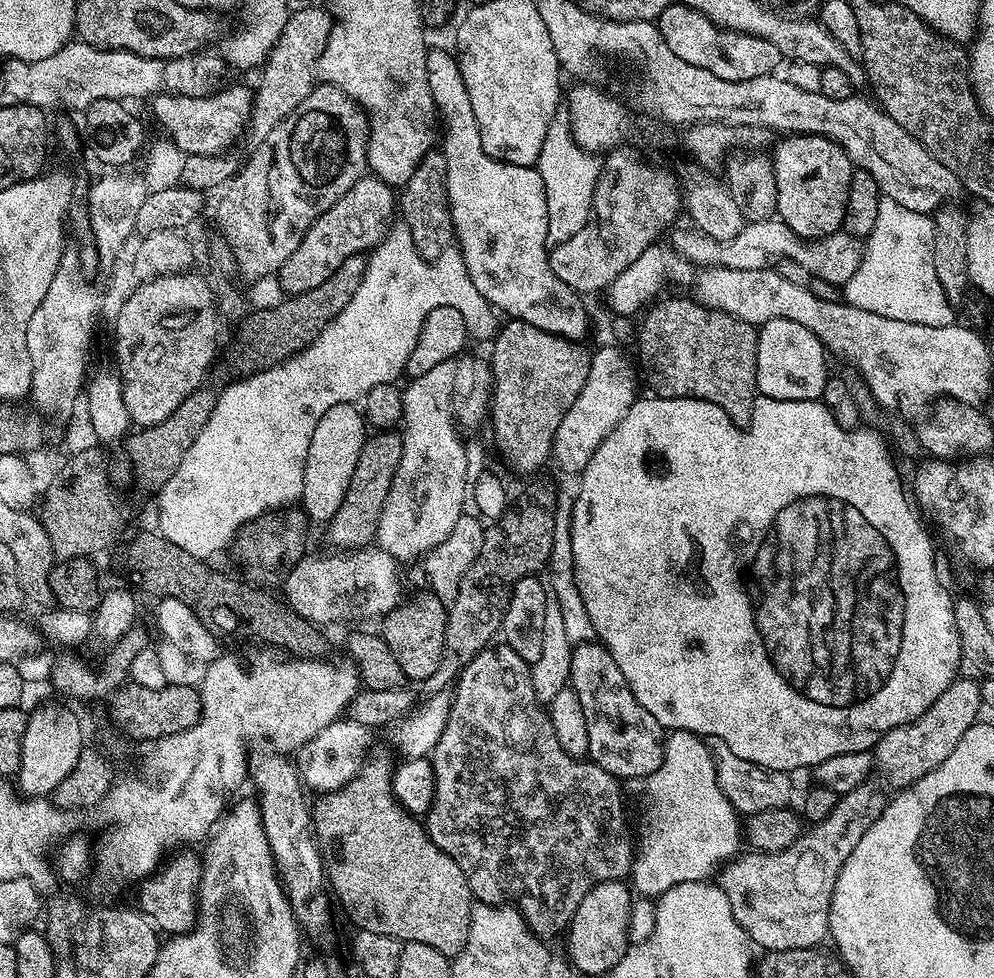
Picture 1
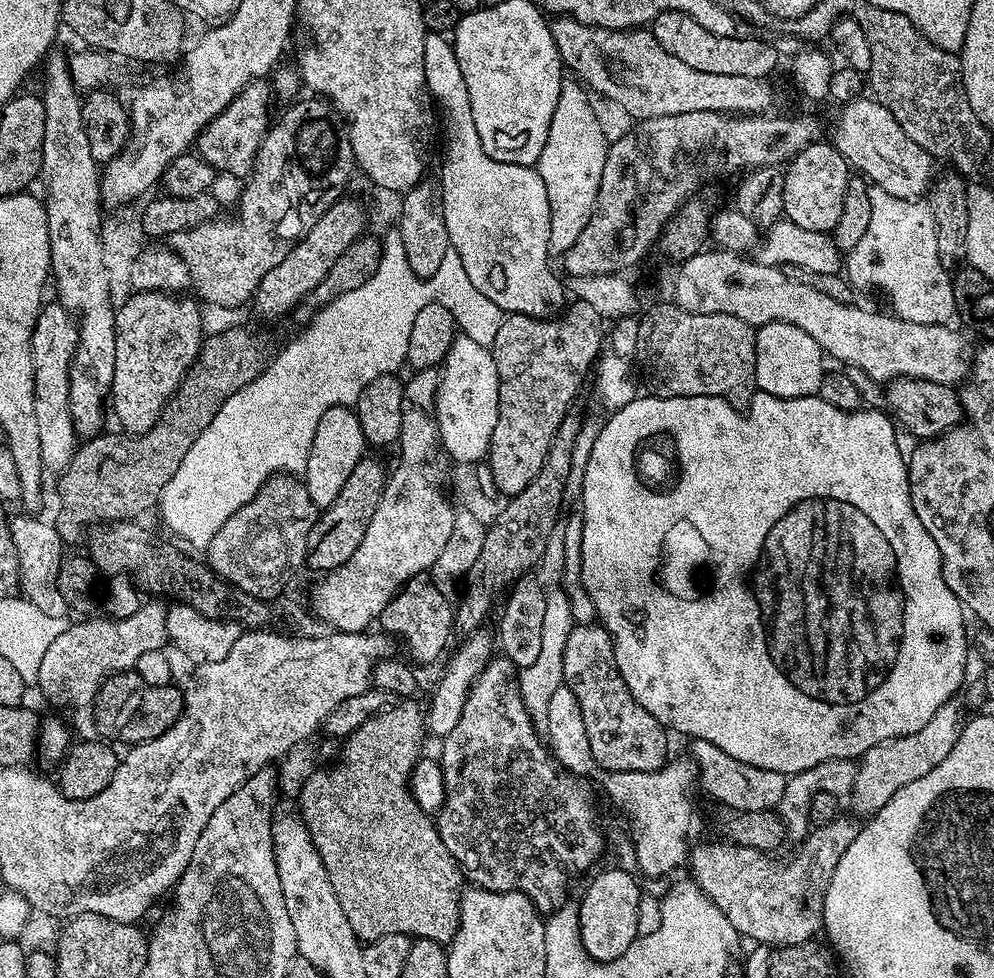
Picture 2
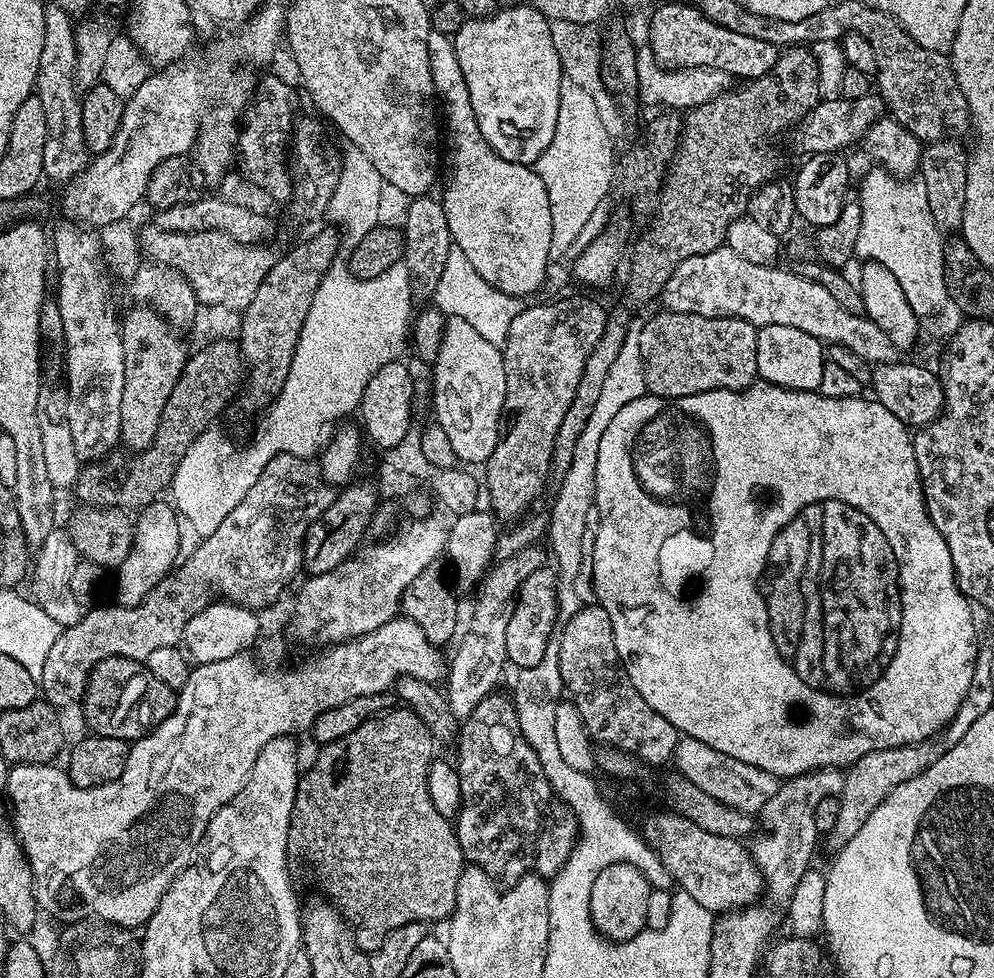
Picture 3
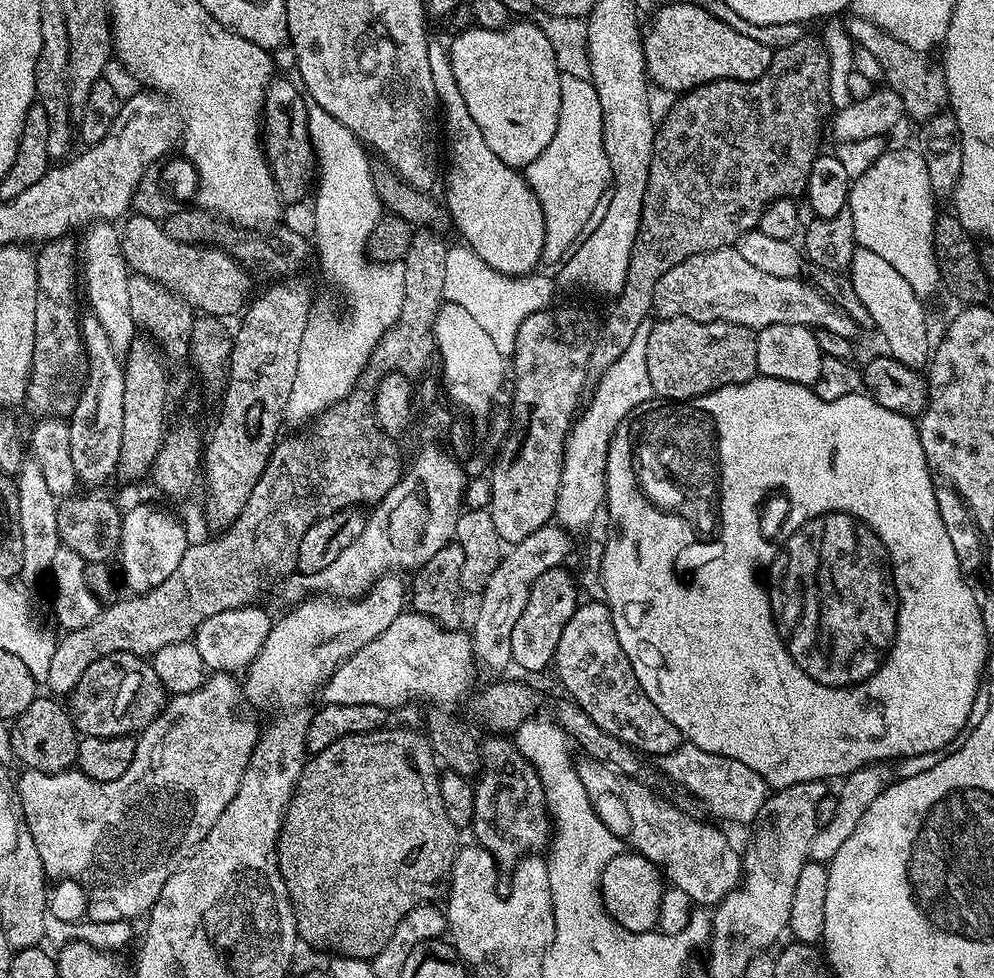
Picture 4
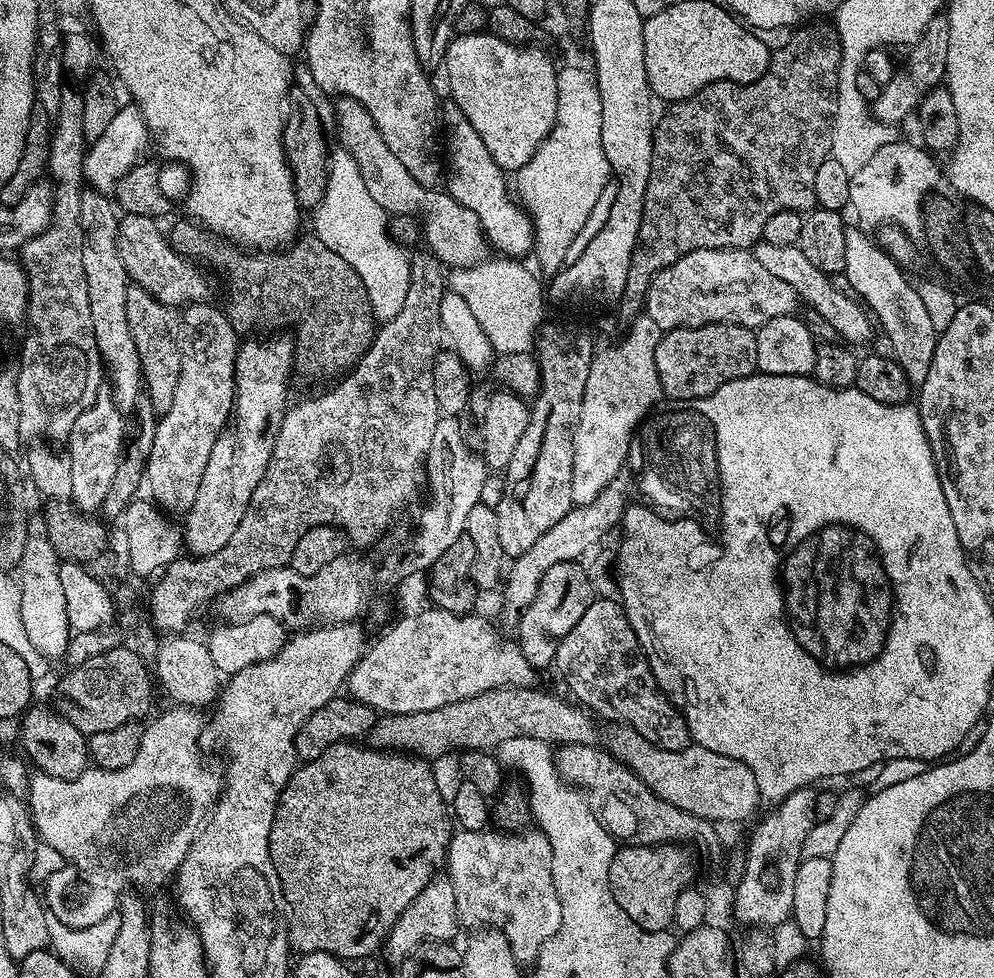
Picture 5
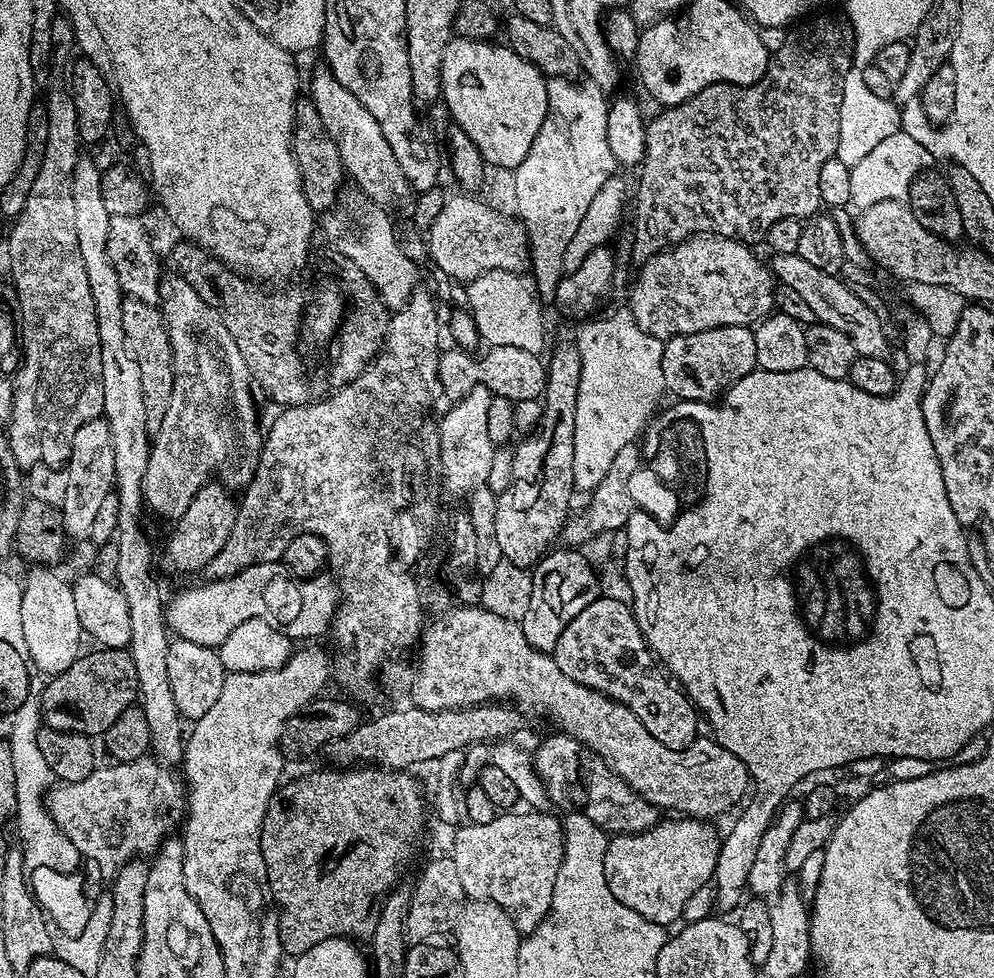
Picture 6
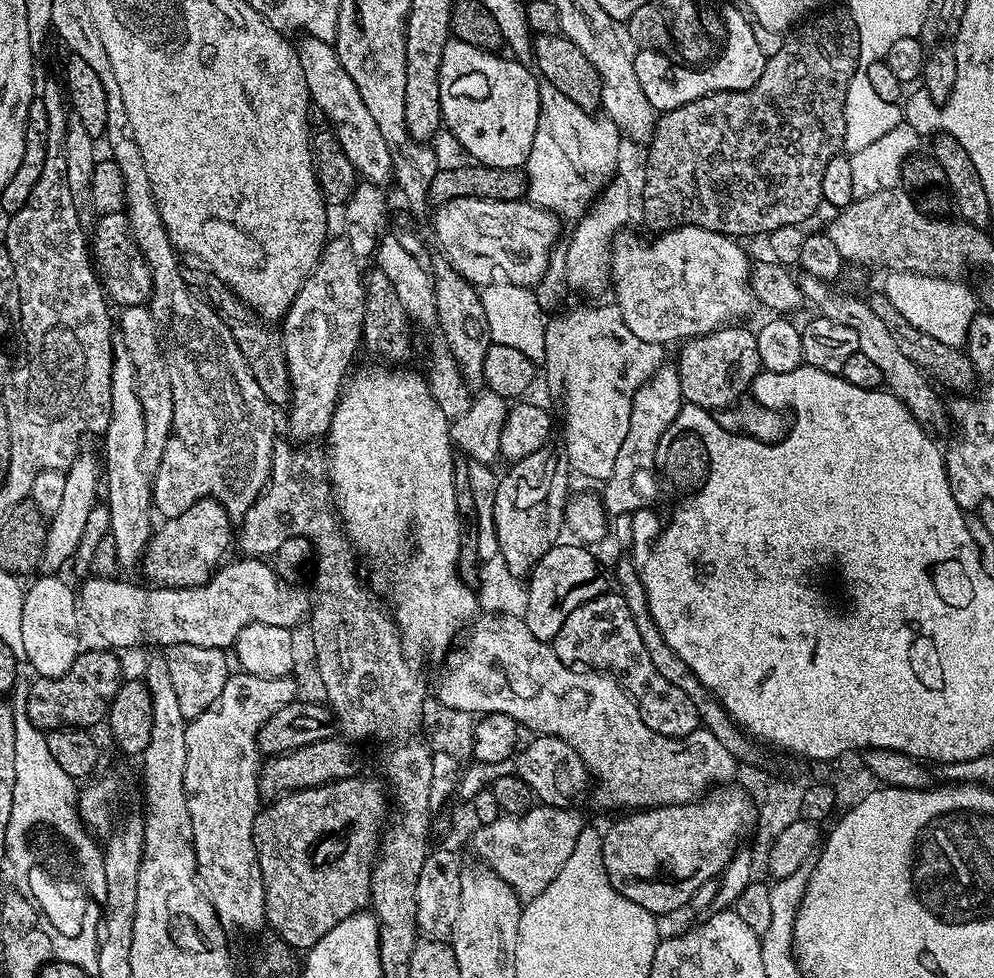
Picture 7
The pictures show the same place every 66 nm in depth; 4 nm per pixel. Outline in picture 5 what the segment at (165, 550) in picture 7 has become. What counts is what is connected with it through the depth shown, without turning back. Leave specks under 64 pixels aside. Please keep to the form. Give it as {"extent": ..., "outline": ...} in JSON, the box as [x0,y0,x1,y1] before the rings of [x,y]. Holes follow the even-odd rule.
{"extent":[182,336,294,556],"outline":[[[284,336],[252,339],[256,338],[245,339],[248,341],[236,349],[236,400],[232,404],[230,423],[220,431],[210,450],[210,462],[206,462],[206,470],[202,470],[194,506],[188,508],[182,520],[182,544],[194,556],[209,556],[230,542],[266,470],[282,426],[288,375],[294,372],[293,341]]]}

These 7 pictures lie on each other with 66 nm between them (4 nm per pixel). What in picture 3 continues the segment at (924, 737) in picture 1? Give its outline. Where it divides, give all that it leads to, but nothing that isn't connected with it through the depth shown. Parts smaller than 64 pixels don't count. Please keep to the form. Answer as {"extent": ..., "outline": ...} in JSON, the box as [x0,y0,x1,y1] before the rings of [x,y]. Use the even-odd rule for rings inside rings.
{"extent":[826,742,938,854],"outline":[[[925,742],[898,746],[890,750],[874,750],[851,764],[844,772],[844,785],[838,793],[840,798],[838,823],[834,825],[834,830],[826,834],[829,853],[835,854],[844,849],[846,842],[850,842],[850,838],[854,838],[858,830],[862,830],[866,818],[870,818],[870,814],[874,814],[874,810],[882,806],[882,802],[888,797],[890,790],[894,790],[894,786],[902,786],[902,782],[910,782],[910,778],[914,778],[936,761],[938,748],[934,745],[935,743]]]}

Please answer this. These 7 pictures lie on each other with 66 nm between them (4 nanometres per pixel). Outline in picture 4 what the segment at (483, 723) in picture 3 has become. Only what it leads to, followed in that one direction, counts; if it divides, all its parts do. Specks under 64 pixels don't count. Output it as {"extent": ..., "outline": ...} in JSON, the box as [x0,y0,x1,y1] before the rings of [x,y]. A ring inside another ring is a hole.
{"extent":[470,734,554,866],"outline":[[[500,734],[487,738],[480,748],[480,771],[474,780],[476,793],[470,832],[476,835],[475,843],[486,849],[497,865],[512,866],[525,856],[547,849],[554,829],[534,766],[526,762],[511,739]]]}

